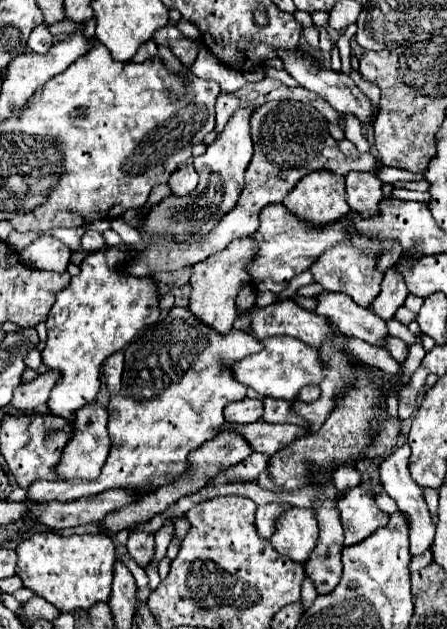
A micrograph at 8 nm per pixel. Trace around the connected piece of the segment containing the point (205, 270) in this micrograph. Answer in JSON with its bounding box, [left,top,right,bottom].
[188,237,258,335]

